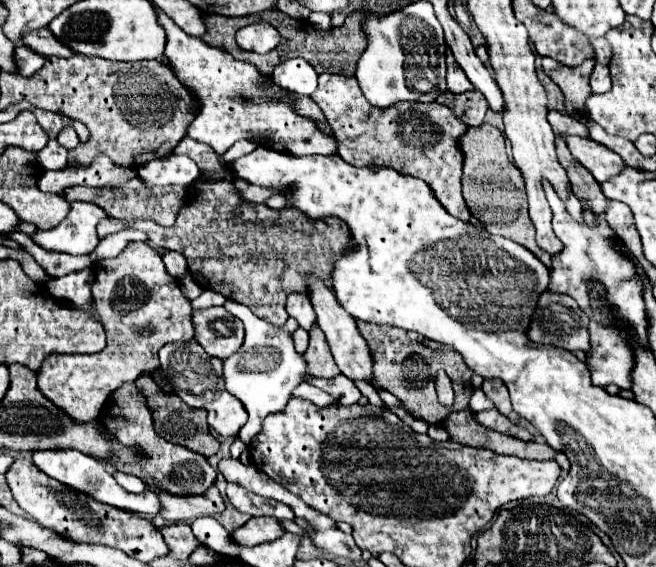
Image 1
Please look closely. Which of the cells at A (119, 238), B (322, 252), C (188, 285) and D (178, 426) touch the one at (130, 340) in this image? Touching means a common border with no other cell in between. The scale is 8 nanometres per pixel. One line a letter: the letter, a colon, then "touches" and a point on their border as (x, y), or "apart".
A: touches (119, 252)
B: touches (153, 246)
C: touches (183, 292)
D: touches (141, 374)

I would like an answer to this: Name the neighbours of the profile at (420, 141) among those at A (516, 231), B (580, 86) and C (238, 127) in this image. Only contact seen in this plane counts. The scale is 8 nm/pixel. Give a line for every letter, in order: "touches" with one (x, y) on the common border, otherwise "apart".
A: touches (462, 171)
B: apart
C: touches (338, 143)

